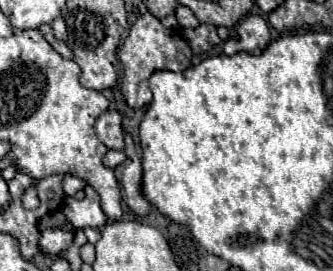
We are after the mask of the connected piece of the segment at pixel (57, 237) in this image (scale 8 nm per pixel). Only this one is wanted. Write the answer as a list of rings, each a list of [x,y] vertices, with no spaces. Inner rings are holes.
[[[45,229],[39,235],[39,253],[43,255],[61,255],[73,241],[73,233],[63,229]]]

